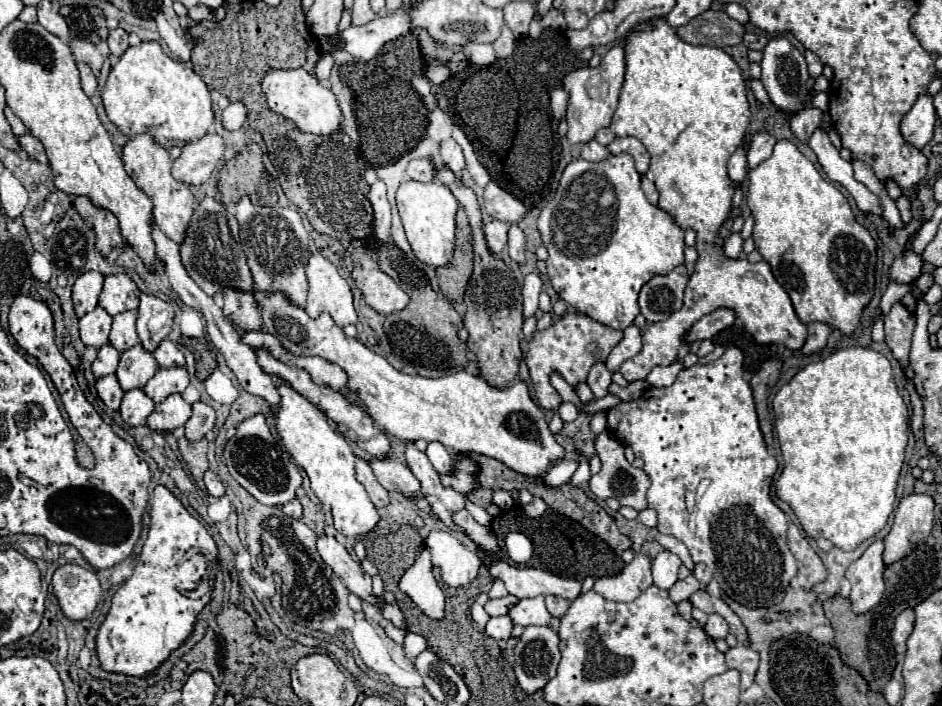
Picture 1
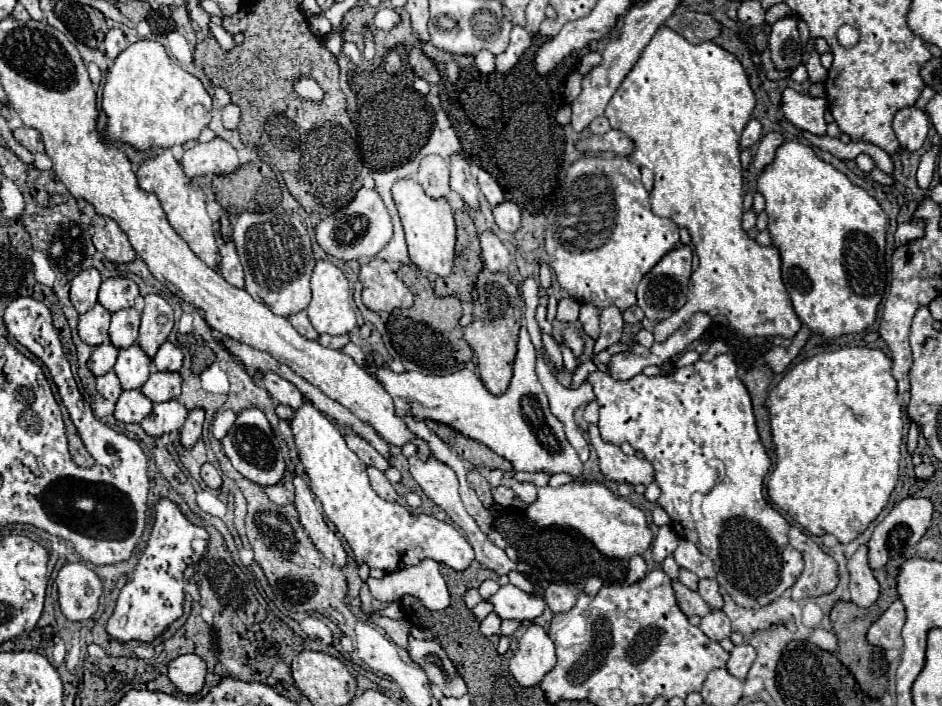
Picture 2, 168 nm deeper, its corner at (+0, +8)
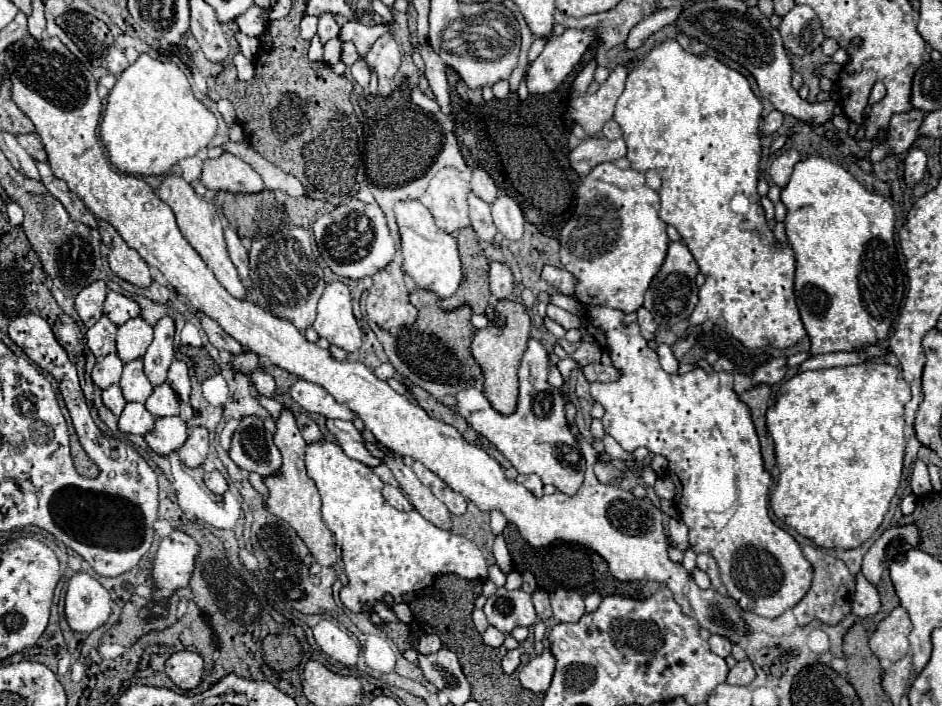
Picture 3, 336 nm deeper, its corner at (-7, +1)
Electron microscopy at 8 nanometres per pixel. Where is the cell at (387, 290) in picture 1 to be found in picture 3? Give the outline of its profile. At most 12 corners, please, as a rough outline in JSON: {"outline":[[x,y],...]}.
{"outline":[[403,269],[373,275],[367,315],[383,329],[417,319]]}

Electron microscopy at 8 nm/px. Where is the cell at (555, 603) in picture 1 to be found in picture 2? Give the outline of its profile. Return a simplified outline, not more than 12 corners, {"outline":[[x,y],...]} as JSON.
{"outline":[[550,584],[544,592],[548,608],[558,614],[576,604],[570,586]]}

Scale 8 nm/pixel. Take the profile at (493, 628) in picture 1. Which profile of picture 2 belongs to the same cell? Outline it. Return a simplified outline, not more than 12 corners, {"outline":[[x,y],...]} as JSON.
{"outline":[[492,612],[480,622],[484,636],[500,634],[502,620]]}

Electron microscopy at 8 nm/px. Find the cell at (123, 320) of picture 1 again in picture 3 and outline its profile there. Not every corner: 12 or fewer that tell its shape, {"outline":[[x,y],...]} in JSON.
{"outline":[[129,319],[117,329],[123,363],[145,355],[153,327]]}

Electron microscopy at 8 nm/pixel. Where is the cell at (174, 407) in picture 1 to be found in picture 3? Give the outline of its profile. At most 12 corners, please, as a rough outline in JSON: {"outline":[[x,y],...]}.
{"outline":[[157,417],[145,441],[155,453],[169,455],[185,443],[181,417]]}

